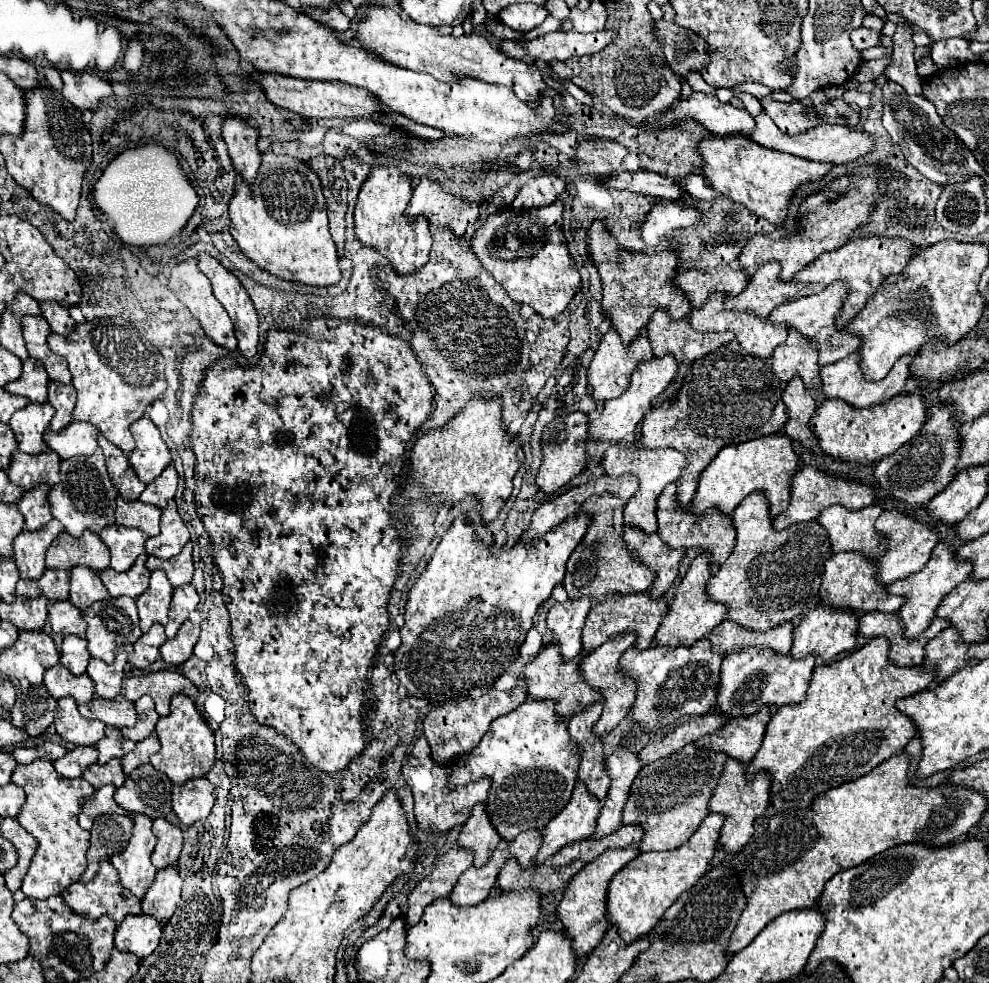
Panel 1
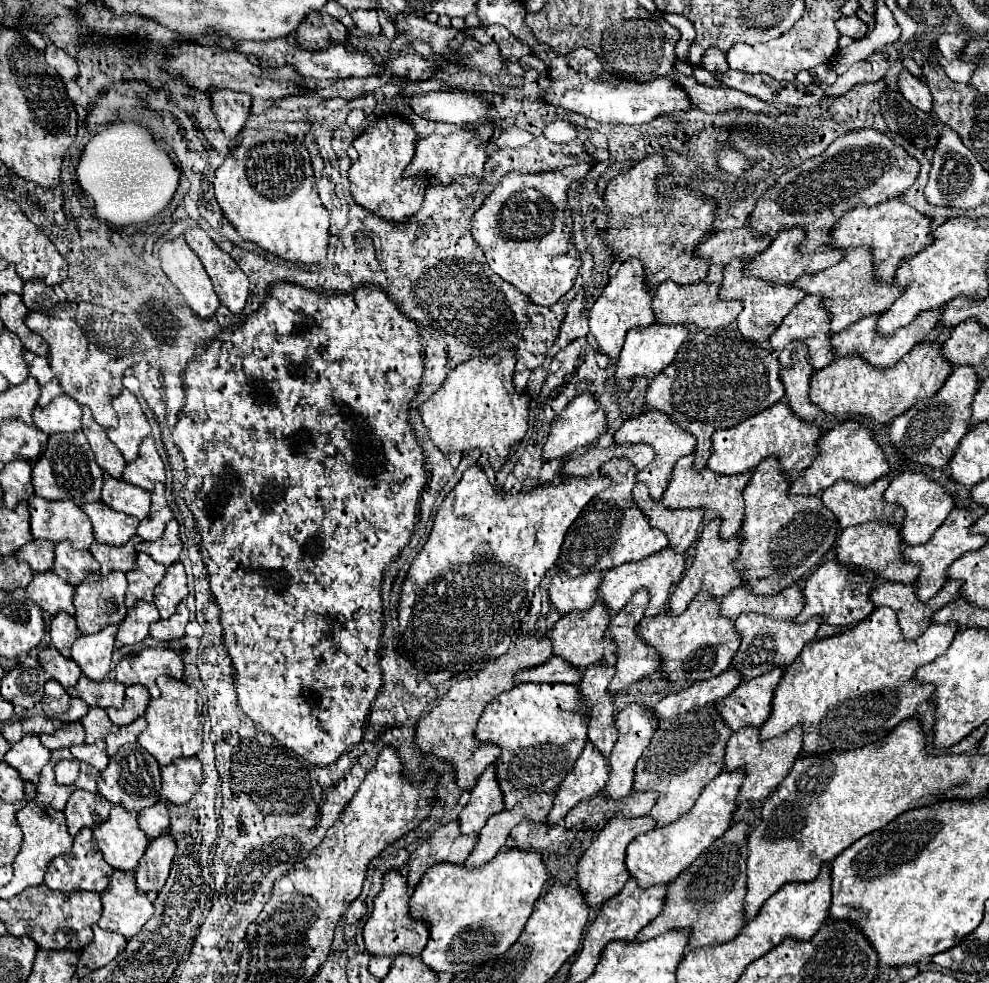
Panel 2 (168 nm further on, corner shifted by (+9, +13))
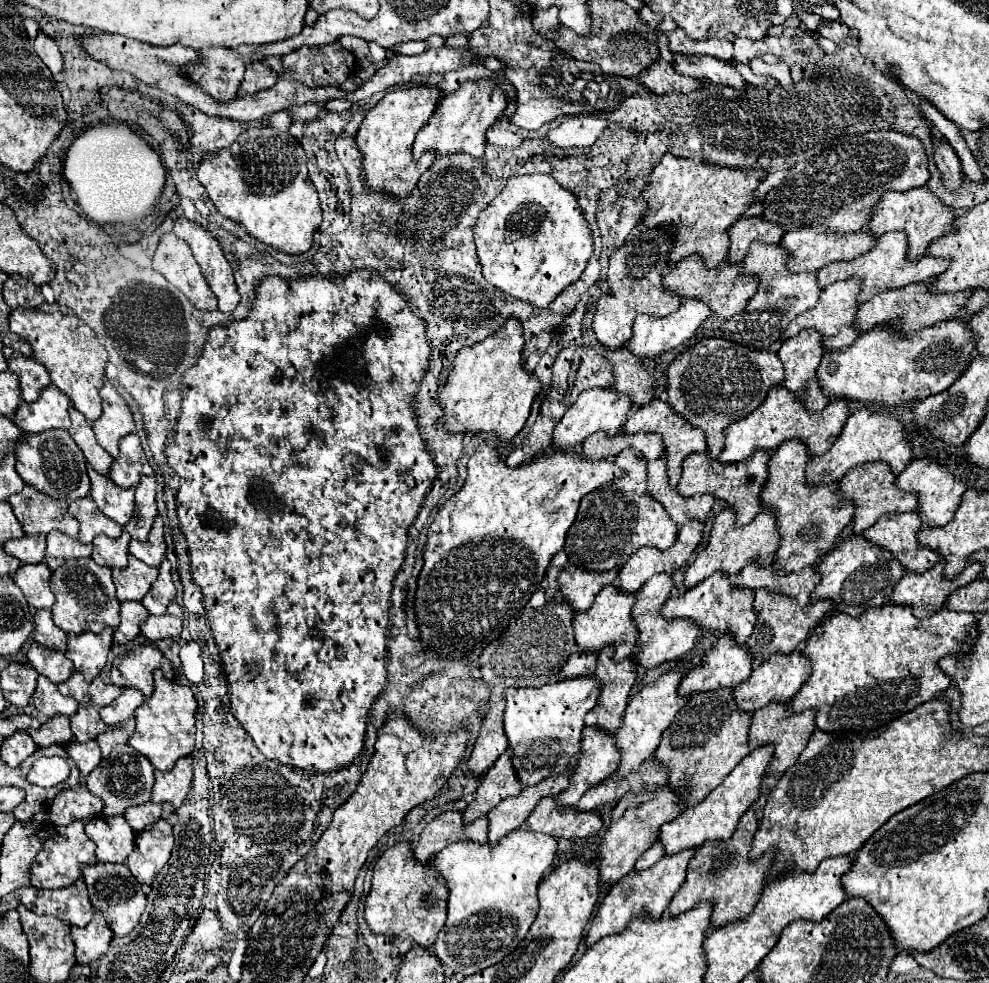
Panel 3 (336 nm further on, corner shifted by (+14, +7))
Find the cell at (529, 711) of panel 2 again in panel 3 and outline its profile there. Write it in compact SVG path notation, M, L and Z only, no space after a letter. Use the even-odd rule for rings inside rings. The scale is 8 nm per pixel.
M594 676L556 680L540 688L508 688L504 732L514 750L514 768L522 788L534 786L552 772L564 770L580 752L584 716L594 708L602 684Z

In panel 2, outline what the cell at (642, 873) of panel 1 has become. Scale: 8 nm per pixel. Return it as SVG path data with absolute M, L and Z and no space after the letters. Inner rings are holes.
M727 772L719 774L715 780L711 780L701 796L697 798L695 806L679 818L679 822L673 822L669 826L649 830L641 836L637 836L627 846L625 864L629 868L629 876L637 880L641 888L651 888L659 884L669 884L673 878L677 878L685 868L693 864L693 860L711 846L713 840L723 836L723 832L731 826L731 816L737 810L735 798L743 784L745 772Z

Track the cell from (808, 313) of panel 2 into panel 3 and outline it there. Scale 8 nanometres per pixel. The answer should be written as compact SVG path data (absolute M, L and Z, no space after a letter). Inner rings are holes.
M842 280L842 282L836 282L828 288L824 288L818 306L800 314L796 320L792 320L788 324L788 328L784 330L784 338L792 338L800 330L806 330L806 328L816 328L824 336L824 346L828 350L846 348L848 344L852 344L860 336L860 332L856 332L856 328L852 324L852 320L856 320L856 312L858 312L856 296L860 296L860 280Z

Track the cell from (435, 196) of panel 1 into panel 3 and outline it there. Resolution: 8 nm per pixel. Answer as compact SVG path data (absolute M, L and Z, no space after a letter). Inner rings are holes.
M482 78L482 80L468 80L464 82L456 92L444 96L430 116L428 124L420 128L414 140L414 158L418 160L424 150L434 148L438 154L448 156L452 152L468 152L474 158L484 156L486 146L486 128L490 128L498 116L502 116L504 108L508 106L510 96L496 84L494 78Z

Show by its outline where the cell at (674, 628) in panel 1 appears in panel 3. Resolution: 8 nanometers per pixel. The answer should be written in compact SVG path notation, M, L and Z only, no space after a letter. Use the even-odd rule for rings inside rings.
M726 506L716 516L716 522L712 526L706 550L702 550L696 556L694 564L686 570L684 586L692 588L692 586L696 586L698 582L702 582L704 578L708 578L710 574L714 574L718 570L728 572L728 574L738 574L740 568L750 564L754 558L758 558L766 566L774 560L778 546L780 546L780 532L776 532L776 516L772 516L772 512L768 512L768 508L764 508L750 524L736 526L736 512L730 506Z

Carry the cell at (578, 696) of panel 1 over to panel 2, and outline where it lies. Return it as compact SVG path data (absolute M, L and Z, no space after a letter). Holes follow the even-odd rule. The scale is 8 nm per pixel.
M597 600L593 604L591 610L587 612L573 612L573 614L565 614L561 616L549 630L547 636L553 644L553 656L565 658L565 662L569 662L573 668L577 670L585 670L591 664L605 664L605 666L615 666L615 646L605 640L605 630L607 624L611 620L611 610L605 608L605 604L601 600Z

